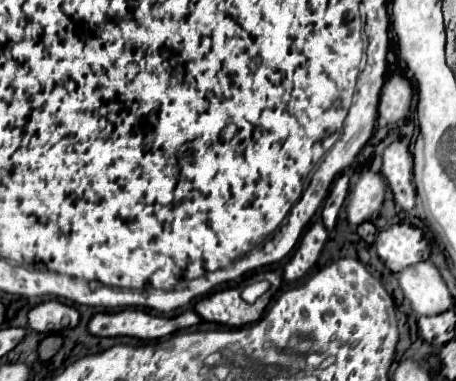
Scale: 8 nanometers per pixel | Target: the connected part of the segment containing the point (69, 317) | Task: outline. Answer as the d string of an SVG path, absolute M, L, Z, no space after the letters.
M48 300L28 312L28 326L36 332L58 332L78 324L78 312L58 300Z

